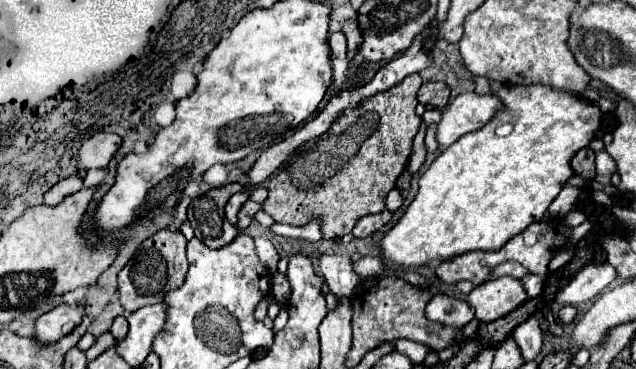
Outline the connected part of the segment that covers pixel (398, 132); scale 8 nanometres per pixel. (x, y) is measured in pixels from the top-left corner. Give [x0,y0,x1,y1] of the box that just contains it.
[263,74,421,240]

